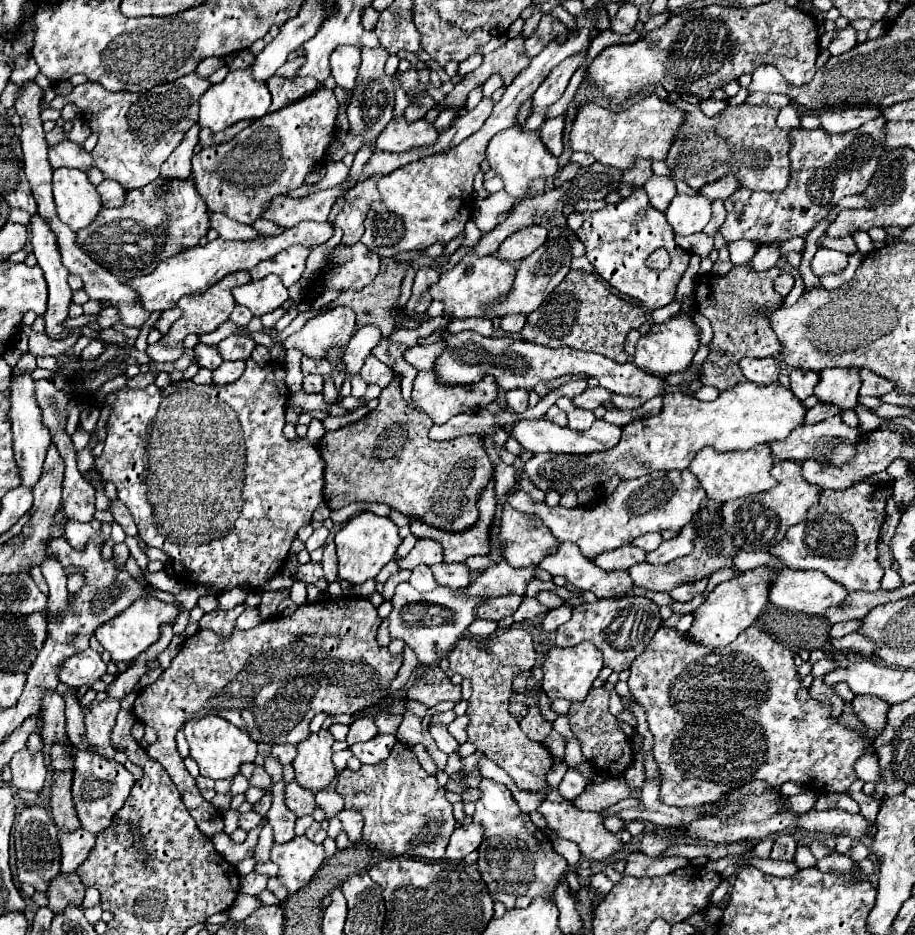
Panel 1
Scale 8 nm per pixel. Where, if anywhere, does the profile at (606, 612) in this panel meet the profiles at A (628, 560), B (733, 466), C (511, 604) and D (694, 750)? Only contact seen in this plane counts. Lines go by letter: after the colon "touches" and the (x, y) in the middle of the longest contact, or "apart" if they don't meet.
A: apart
B: apart
C: apart
D: touches (646, 646)

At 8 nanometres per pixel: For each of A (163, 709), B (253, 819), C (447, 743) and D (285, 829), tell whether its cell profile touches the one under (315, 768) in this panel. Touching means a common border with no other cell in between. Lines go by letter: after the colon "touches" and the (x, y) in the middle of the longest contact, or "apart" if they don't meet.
A: touches (304, 739)
B: apart
C: apart
D: apart

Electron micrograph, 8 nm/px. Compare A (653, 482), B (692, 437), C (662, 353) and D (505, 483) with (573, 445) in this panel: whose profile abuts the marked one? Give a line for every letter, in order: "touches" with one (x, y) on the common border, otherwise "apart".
A: apart
B: touches (582, 453)
C: apart
D: apart

